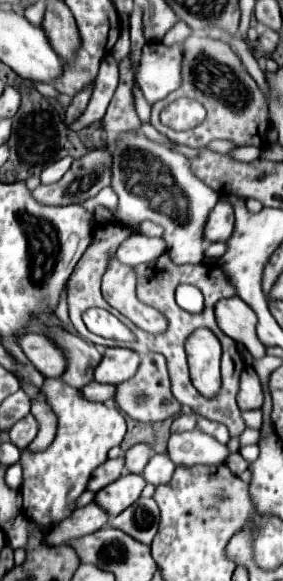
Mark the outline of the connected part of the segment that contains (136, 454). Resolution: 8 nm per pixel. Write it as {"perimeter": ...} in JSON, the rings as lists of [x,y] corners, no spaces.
{"perimeter":[[[139,443],[135,447],[131,447],[127,453],[125,453],[125,459],[127,459],[127,469],[131,473],[141,473],[143,467],[149,463],[153,455],[153,445],[149,443]]]}

